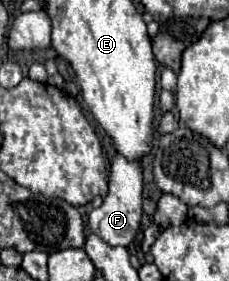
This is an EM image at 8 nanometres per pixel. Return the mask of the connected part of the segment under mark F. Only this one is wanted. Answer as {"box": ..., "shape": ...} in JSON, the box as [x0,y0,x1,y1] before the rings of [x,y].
{"box":[89,153,143,245],"shape":[[[115,153],[111,159],[109,171],[109,195],[105,197],[103,205],[89,213],[89,227],[95,235],[111,245],[129,245],[139,231],[141,217],[143,217],[143,167],[139,159],[125,159],[123,155]]]}

